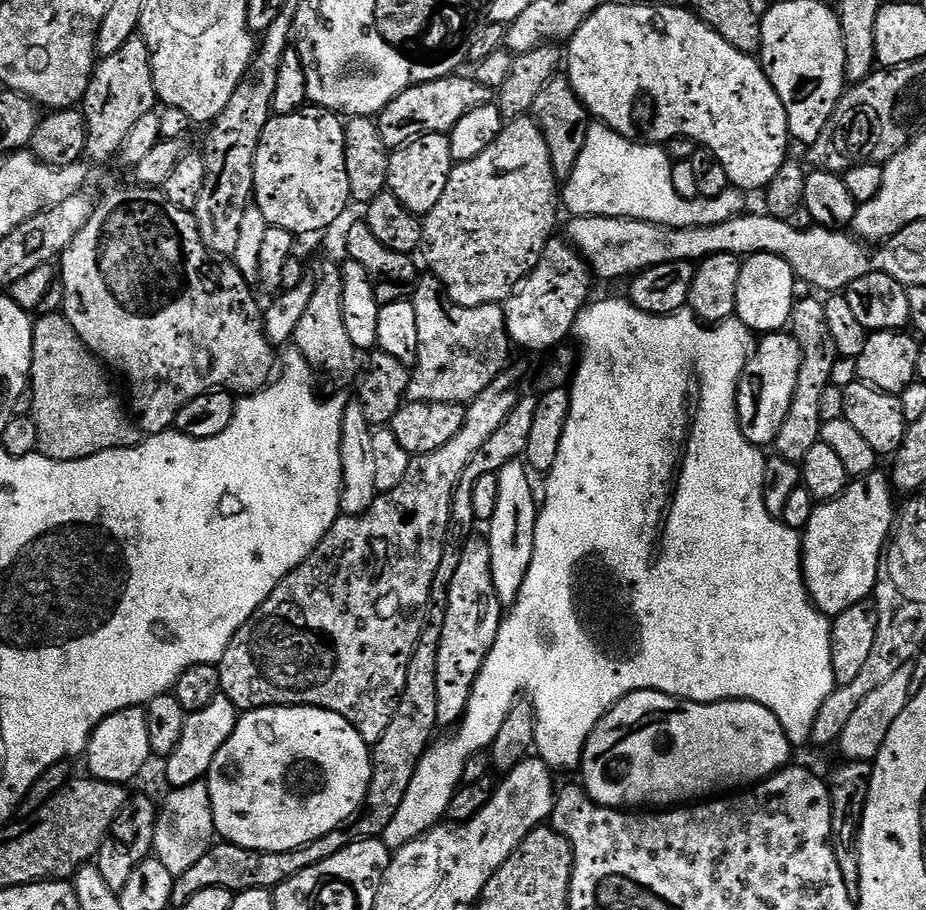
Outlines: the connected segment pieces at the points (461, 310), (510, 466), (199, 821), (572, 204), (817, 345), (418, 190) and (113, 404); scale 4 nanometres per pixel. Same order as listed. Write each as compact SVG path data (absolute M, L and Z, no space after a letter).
M431 274L421 275L416 281L416 290L412 293L414 314L418 314L418 354L412 372L412 381L408 387L408 400L422 402L446 402L447 404L469 405L473 400L494 382L504 371L508 360L510 341L504 309L499 304L483 304L482 306L460 306L448 297L441 280Z
M523 459L511 460L496 473L498 478L498 506L494 518L487 521L486 539L490 546L490 570L494 574L494 590L501 605L510 606L526 582L530 558L534 558L534 530L538 515L538 496L532 493L530 469Z
M207 779L190 782L190 786L172 788L169 793L164 804L162 800L162 811L156 821L152 851L155 859L160 860L172 876L178 877L190 870L190 866L194 866L194 862L198 862L202 854L212 849L217 834Z
M596 122L589 125L586 142L578 156L578 162L568 179L563 183L560 198L572 216L604 216L626 217L628 219L650 221L660 225L670 225L675 228L694 228L702 225L718 225L728 221L733 216L741 215L747 208L745 191L729 186L722 194L706 199L682 198L674 189L672 158L664 152L661 145L650 142L635 142L625 136L618 135L612 128Z
M801 295L792 305L790 335L800 347L800 369L798 370L798 386L794 390L794 402L790 402L790 414L786 414L786 422L782 422L782 430L778 430L778 438L774 445L775 455L792 464L801 464L806 454L820 443L820 428L824 425L821 417L819 399L823 391L831 385L831 370L838 359L834 339L830 336L829 323L826 322L825 301L815 300L812 296Z
M431 132L425 136L418 136L391 153L387 191L392 192L394 198L402 202L402 206L423 218L430 210L434 210L434 206L438 206L438 201L442 199L446 190L446 182L450 182L453 167L450 142L445 133Z
M48 310L42 316L41 320L37 319L32 325L30 377L30 387L34 392L34 406L30 415L38 426L36 447L39 455L70 462L90 458L99 452L109 452L111 448L136 447L142 440L140 425L130 415L125 401L123 404L118 397L112 396L112 384L108 381L109 373L105 365L97 360L95 354L82 342L74 326L70 326L70 322L59 311Z

